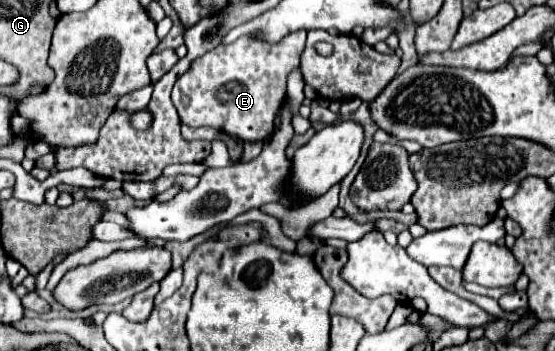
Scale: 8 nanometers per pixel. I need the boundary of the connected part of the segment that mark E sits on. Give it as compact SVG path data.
M291 33L283 45L267 45L253 37L241 37L197 57L191 69L173 87L173 105L181 123L189 127L213 127L243 141L265 141L273 133L273 119L285 99L287 75L299 67L299 53L307 33Z

